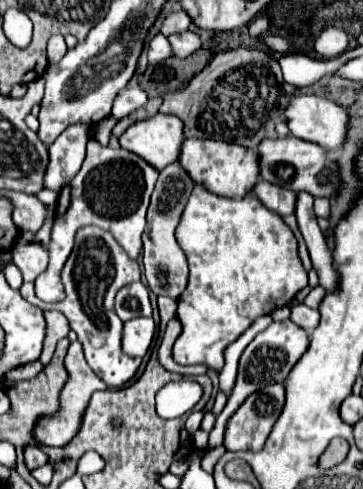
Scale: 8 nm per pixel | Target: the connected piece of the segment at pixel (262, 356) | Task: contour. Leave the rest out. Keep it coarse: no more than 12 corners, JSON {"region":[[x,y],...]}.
{"region":[[292,320],[272,322],[242,352],[238,378],[208,448],[262,386],[284,382],[308,350]]}

